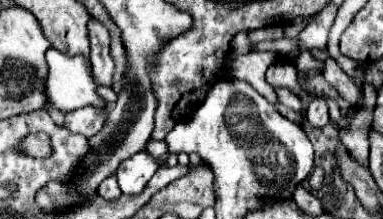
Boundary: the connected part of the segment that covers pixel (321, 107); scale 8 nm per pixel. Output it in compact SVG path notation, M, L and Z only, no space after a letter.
M325 100L311 102L311 108L305 112L305 122L309 122L313 128L323 128L329 122L329 112Z

